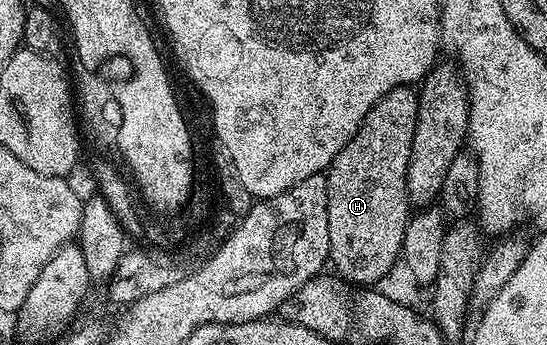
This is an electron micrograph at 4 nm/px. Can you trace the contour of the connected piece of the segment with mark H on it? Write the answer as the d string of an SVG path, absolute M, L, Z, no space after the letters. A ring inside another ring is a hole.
M398 86L365 116L361 128L337 152L327 167L329 200L329 259L334 273L344 283L356 282L359 288L379 284L400 261L403 237L409 217L407 169L419 96L411 86Z

